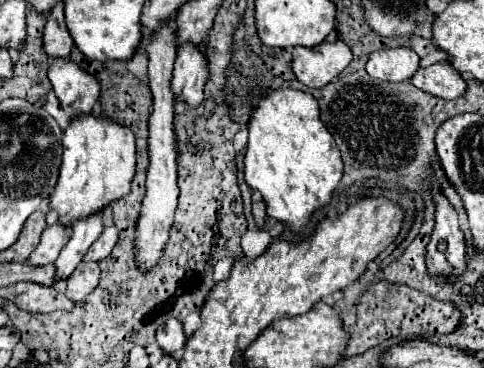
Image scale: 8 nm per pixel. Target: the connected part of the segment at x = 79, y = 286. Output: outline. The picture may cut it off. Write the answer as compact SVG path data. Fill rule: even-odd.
M80 262L78 268L68 278L66 296L72 302L80 302L98 286L98 280L100 280L98 264L96 262Z

